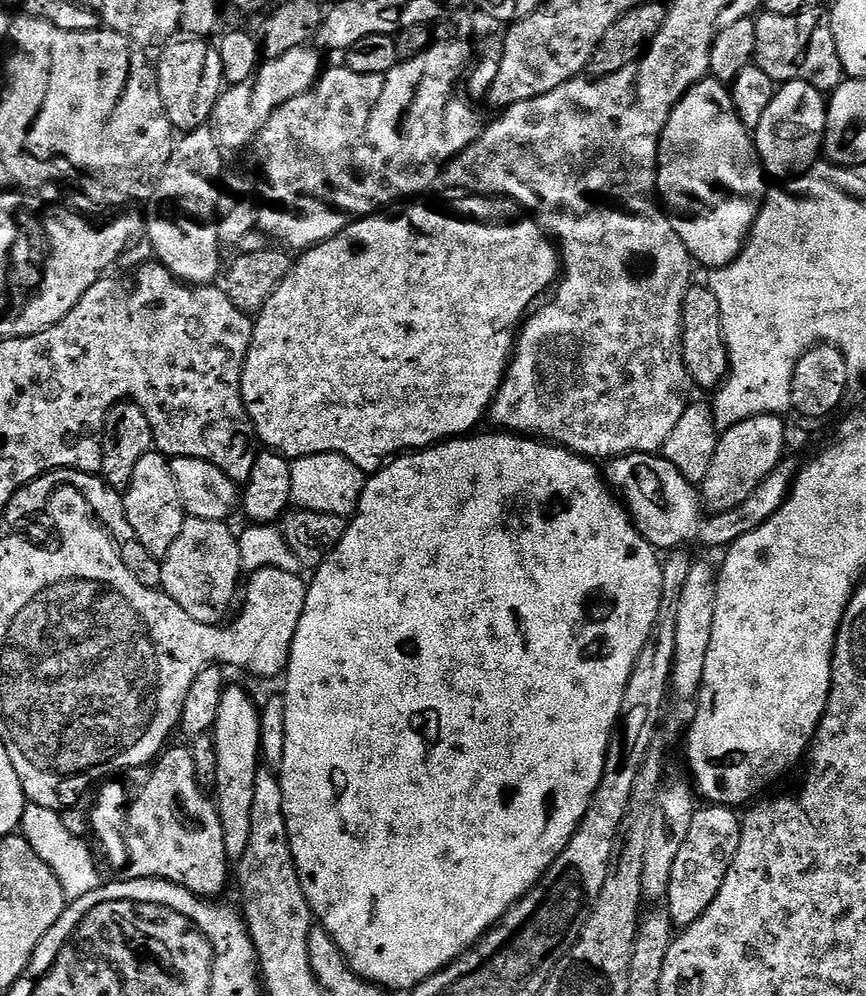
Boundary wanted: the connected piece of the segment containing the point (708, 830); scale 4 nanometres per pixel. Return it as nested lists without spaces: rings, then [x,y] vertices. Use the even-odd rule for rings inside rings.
[[[708,804],[697,807],[694,822],[690,822],[690,830],[686,834],[686,842],[682,842],[682,850],[674,862],[674,870],[670,870],[666,907],[673,925],[677,929],[689,928],[718,898],[718,890],[722,890],[722,882],[726,882],[726,874],[734,862],[734,854],[738,854],[740,841],[741,817],[736,816],[737,809],[723,804]]]

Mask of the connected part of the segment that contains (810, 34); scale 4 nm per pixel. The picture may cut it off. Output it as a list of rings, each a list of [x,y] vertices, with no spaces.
[[[827,7],[807,8],[798,14],[760,14],[755,17],[757,46],[754,63],[770,78],[786,82],[810,82],[818,91],[831,94],[846,79],[844,67],[838,58],[838,46],[834,46],[832,14]]]

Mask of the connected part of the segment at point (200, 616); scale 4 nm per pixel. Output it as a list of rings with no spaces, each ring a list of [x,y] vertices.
[[[188,516],[182,530],[172,539],[170,550],[162,557],[160,588],[174,598],[190,618],[203,624],[219,625],[223,621],[220,619],[227,614],[244,572],[240,541],[237,533],[228,527],[222,520]]]

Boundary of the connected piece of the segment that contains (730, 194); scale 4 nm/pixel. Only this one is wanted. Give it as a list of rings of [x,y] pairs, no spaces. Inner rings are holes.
[[[705,78],[680,99],[678,106],[674,106],[670,122],[666,122],[666,130],[660,139],[656,186],[674,230],[678,230],[678,238],[682,238],[697,265],[705,264],[708,270],[715,270],[738,258],[748,241],[752,224],[758,218],[770,184],[760,165],[753,133],[738,118],[731,91],[723,83]]]

